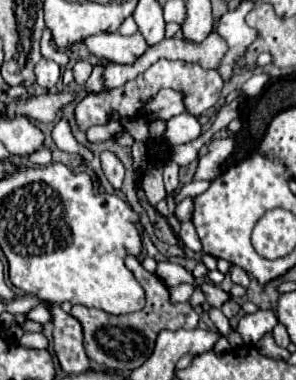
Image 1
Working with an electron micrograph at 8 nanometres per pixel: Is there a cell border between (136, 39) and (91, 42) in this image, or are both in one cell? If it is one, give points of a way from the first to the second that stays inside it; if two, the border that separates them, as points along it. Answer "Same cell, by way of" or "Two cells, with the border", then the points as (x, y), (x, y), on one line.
Same cell, by way of (113, 41)

